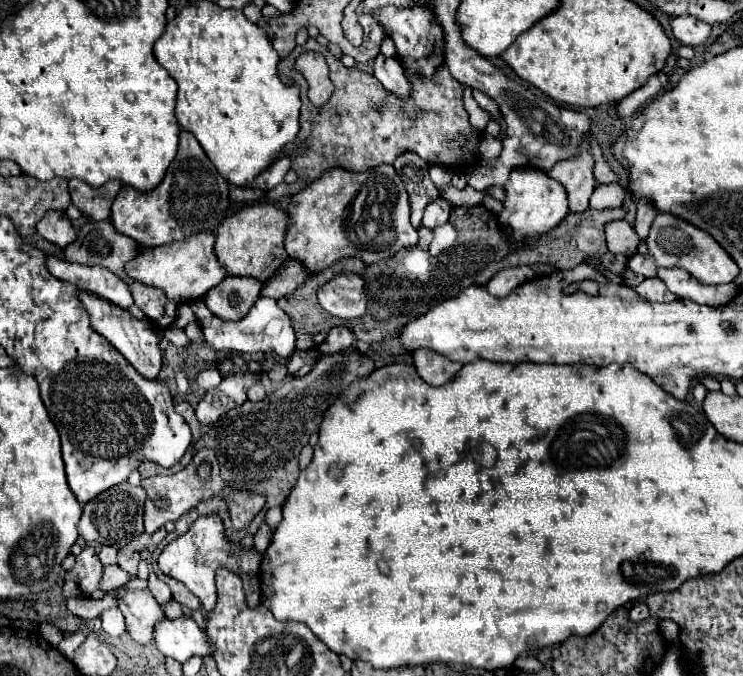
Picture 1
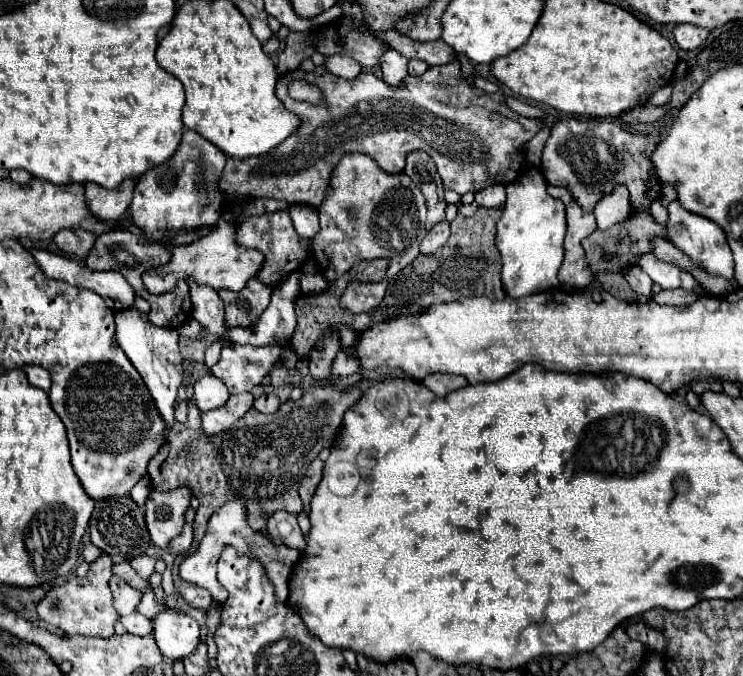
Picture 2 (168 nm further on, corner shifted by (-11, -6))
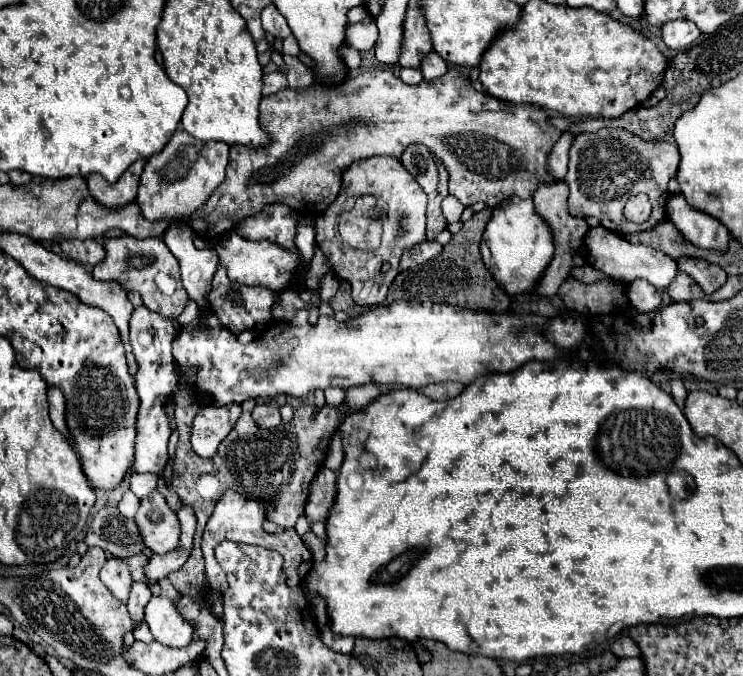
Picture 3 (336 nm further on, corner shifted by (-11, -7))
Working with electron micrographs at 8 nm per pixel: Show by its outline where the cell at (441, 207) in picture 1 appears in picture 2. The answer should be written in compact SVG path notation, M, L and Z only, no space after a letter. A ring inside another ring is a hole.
M443 221L443 223L439 223L439 227L433 227L433 229L425 235L425 239L423 239L421 245L419 245L419 251L421 251L423 255L431 255L431 253L435 253L437 249L441 249L441 247L447 243L447 239L449 239L449 223Z

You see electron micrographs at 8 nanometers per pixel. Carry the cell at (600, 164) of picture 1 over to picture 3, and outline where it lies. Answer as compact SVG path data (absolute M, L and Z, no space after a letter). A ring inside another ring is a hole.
M601 128L599 132L591 134L577 134L571 144L569 152L569 172L565 182L571 188L569 196L569 212L571 216L587 218L595 216L601 224L617 234L629 234L639 230L653 228L659 220L665 218L665 202L669 198L667 182L677 172L679 152L673 142L655 140L647 142L627 130L617 128ZM645 192L651 198L651 220L643 224L635 224L623 216L625 200L631 194Z

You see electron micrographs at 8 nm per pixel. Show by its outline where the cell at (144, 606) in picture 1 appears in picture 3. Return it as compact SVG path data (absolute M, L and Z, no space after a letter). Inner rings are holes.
M109 558L107 564L101 568L101 580L113 592L113 596L121 602L127 602L129 598L129 586L131 586L131 576L129 568L123 560L119 558Z

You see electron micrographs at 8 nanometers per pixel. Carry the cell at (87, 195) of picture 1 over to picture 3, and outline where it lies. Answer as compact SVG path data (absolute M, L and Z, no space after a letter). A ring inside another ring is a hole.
M145 160L135 162L131 168L127 168L127 172L115 184L109 184L99 174L91 174L87 178L91 196L97 200L97 204L111 208L111 210L119 210L125 204L131 204L137 196L137 184L139 184L143 166L145 166Z

